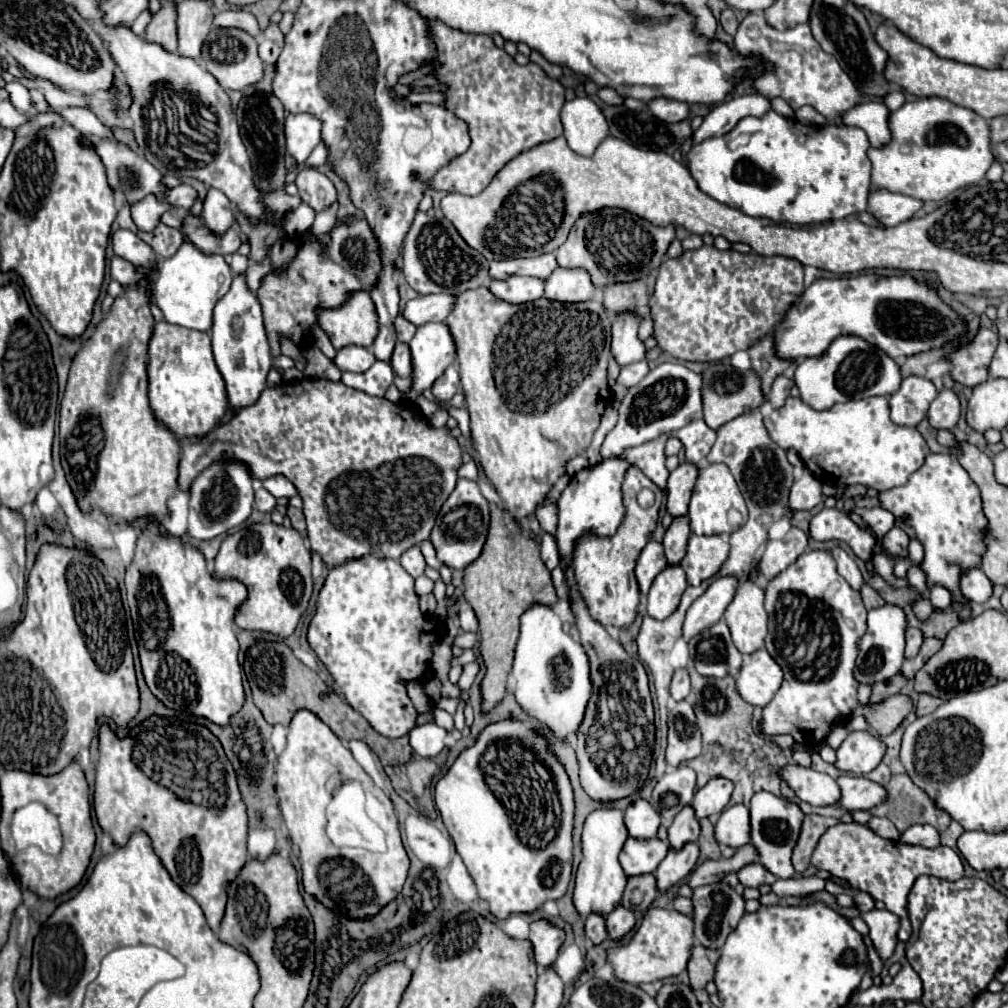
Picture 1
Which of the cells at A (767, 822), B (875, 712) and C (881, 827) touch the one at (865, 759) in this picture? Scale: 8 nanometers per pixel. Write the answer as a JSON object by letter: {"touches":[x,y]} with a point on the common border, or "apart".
{"A":"apart","B":{"touches":[874,732]},"C":"apart"}

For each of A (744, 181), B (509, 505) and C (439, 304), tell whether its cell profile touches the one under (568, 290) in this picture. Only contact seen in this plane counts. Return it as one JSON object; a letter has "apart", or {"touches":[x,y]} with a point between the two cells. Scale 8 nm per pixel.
{"A":"apart","B":{"touches":[568,302]},"C":"apart"}

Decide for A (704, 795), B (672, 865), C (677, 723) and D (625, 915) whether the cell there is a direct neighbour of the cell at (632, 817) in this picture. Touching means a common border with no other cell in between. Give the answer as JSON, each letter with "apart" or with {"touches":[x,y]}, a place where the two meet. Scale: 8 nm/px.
{"A":"apart","B":"apart","C":"apart","D":"apart"}

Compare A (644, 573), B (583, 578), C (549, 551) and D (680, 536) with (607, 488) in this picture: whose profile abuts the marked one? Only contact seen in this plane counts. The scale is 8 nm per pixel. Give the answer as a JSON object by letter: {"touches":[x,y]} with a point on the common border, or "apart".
{"A":"apart","B":{"touches":[618,526]},"C":{"touches":[557,549]},"D":"apart"}

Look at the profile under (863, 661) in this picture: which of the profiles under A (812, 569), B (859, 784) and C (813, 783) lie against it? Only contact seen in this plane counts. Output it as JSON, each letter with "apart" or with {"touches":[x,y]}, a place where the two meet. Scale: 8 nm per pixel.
{"A":{"touches":[858,649]},"B":"apart","C":"apart"}

